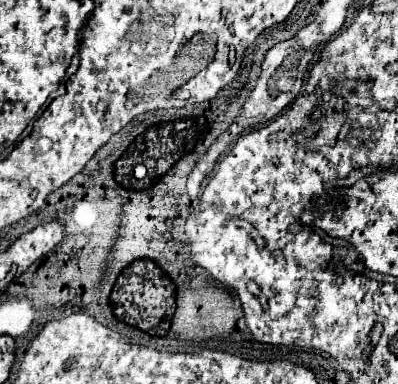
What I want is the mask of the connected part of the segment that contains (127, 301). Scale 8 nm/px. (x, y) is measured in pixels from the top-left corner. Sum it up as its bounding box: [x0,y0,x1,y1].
[110,259,176,337]

